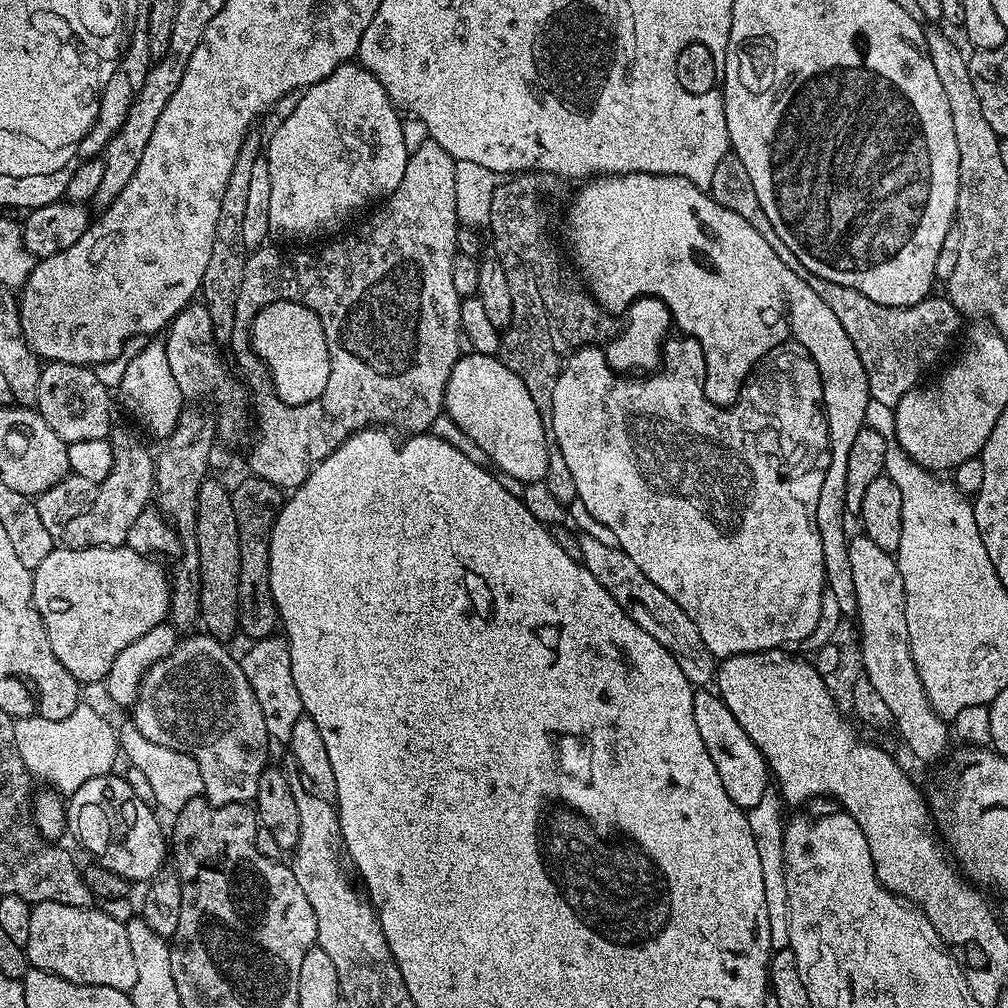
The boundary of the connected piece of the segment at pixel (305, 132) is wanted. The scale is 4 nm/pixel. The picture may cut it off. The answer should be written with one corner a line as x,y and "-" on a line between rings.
349,62
338,66
338,70
334,70
326,78
322,78
322,82
311,84
297,99
293,114
290,114
289,118
279,121
276,127
278,128
269,142
268,140
266,142
264,152
268,173
271,176
268,235
273,241
286,240
288,242
301,243
305,242
310,234
318,234
318,232
324,232
324,230
330,230
330,228
338,226
348,212
352,212
354,208
362,206
364,202
368,202
368,200
372,200
376,196
392,194
398,188
398,184
402,182
402,174
406,174
406,162
408,161
409,152
406,150
406,143
403,137
401,113
396,105
393,104
392,99
386,94
382,82
378,82
378,78
374,78
374,74
370,74
370,70
359,62

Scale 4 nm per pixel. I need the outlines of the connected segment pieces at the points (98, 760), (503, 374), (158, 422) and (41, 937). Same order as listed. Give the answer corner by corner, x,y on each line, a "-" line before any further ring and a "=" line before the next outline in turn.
82,702
74,714
66,714
66,718
19,717
14,726
14,746
18,746
18,754
22,754
29,777
45,780
49,789
67,798
73,796
82,782
107,776
115,769
112,767
118,757
118,732
108,725
107,718
98,709
=
477,352
471,355
461,355
456,361
454,370
450,374
450,378
446,382
446,394
444,395
444,412
454,423
460,427
460,432
468,440
473,440
498,467
504,476
513,476
521,480
523,484
539,484
544,479
546,470
548,469
548,459
546,458
546,442
550,439
549,429
546,427
546,421
538,414
538,406
534,406
534,401
530,399
530,390
526,390
526,382
522,382
522,378
518,378
518,374
514,374
514,370
510,370
504,365
503,359
496,356
483,356
=
149,341
134,359
128,361
126,373
123,374
118,389
118,396
121,396
131,416
148,433
158,437
158,440
165,440
176,429
177,420
184,407
184,397
174,374
171,373
163,341
154,341
=
42,902
32,905
30,914
30,938
26,945
28,963
31,967
66,978
75,984
86,986
110,986
114,990
131,993
138,982
138,969
134,954
130,951
130,938
125,921
115,920
108,912
99,912
99,907
79,908
62,902

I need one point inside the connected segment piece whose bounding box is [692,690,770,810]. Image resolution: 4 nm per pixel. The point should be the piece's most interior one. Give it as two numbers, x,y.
741,765

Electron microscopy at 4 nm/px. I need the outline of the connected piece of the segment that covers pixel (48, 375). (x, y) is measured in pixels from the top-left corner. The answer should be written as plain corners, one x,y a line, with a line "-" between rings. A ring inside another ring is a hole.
53,360
40,369
34,407
46,426
50,426
50,430
54,430
54,434
58,434
58,438
62,438
67,445
108,440
114,428
112,396
113,393
96,377
91,367

